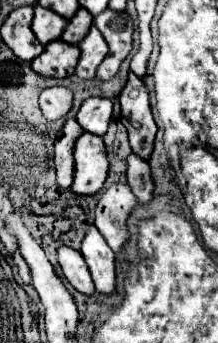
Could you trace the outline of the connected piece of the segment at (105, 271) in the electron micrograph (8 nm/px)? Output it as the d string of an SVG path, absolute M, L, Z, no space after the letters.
M89 224L81 242L81 254L89 266L97 292L109 294L115 290L115 254L103 240L99 230Z

